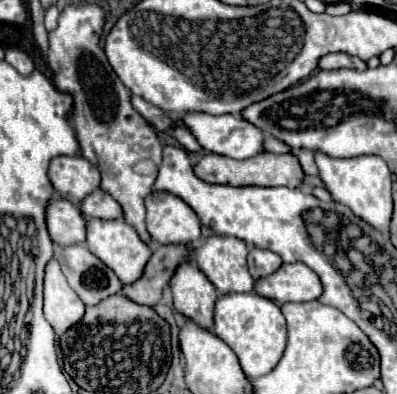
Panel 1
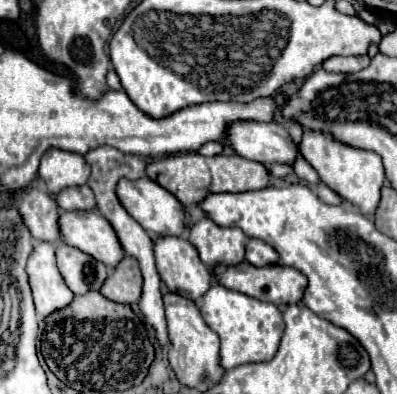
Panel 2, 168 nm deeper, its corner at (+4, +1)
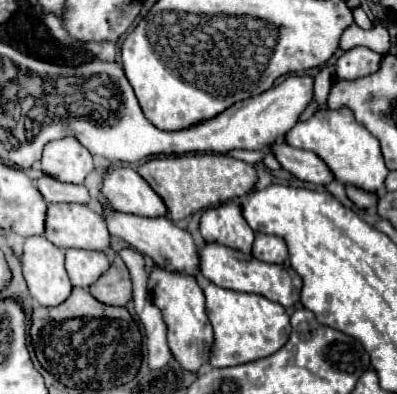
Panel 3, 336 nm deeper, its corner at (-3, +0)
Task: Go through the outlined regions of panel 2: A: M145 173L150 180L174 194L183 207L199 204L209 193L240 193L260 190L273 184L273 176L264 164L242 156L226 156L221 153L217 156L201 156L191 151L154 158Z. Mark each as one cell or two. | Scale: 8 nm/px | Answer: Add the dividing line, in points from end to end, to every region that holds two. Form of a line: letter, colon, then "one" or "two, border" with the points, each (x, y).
A: one

